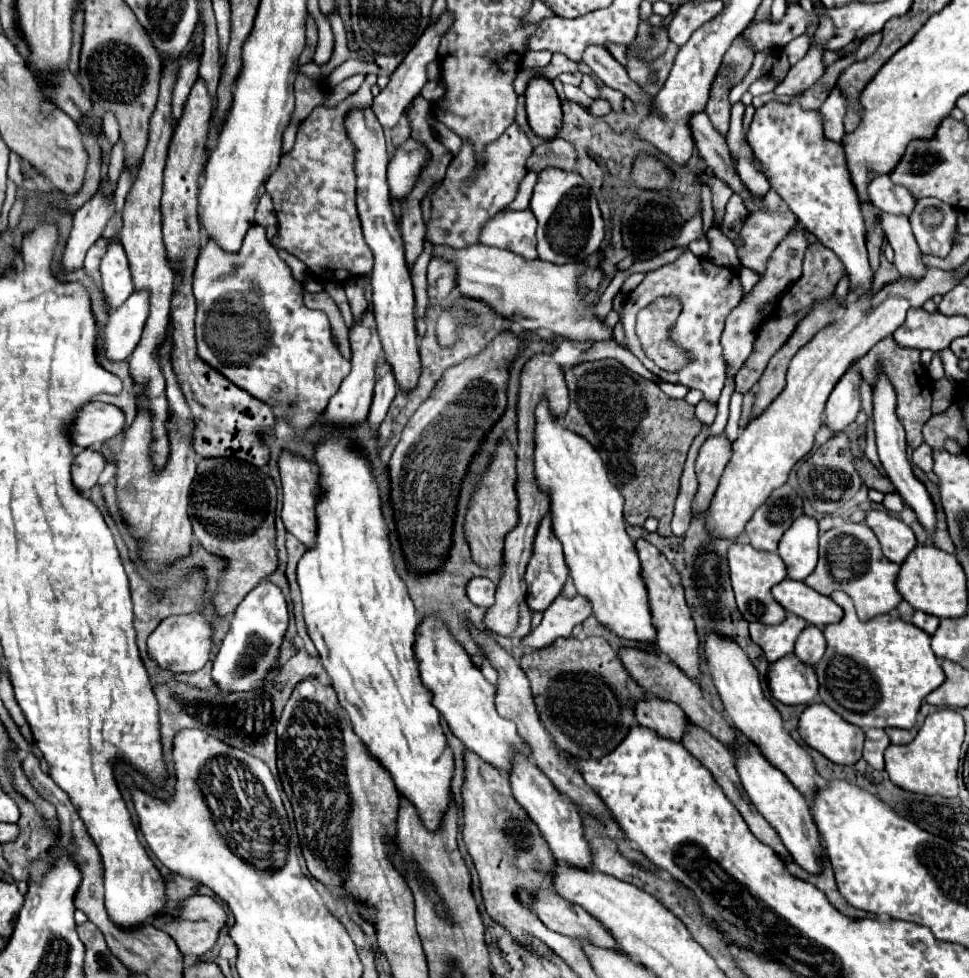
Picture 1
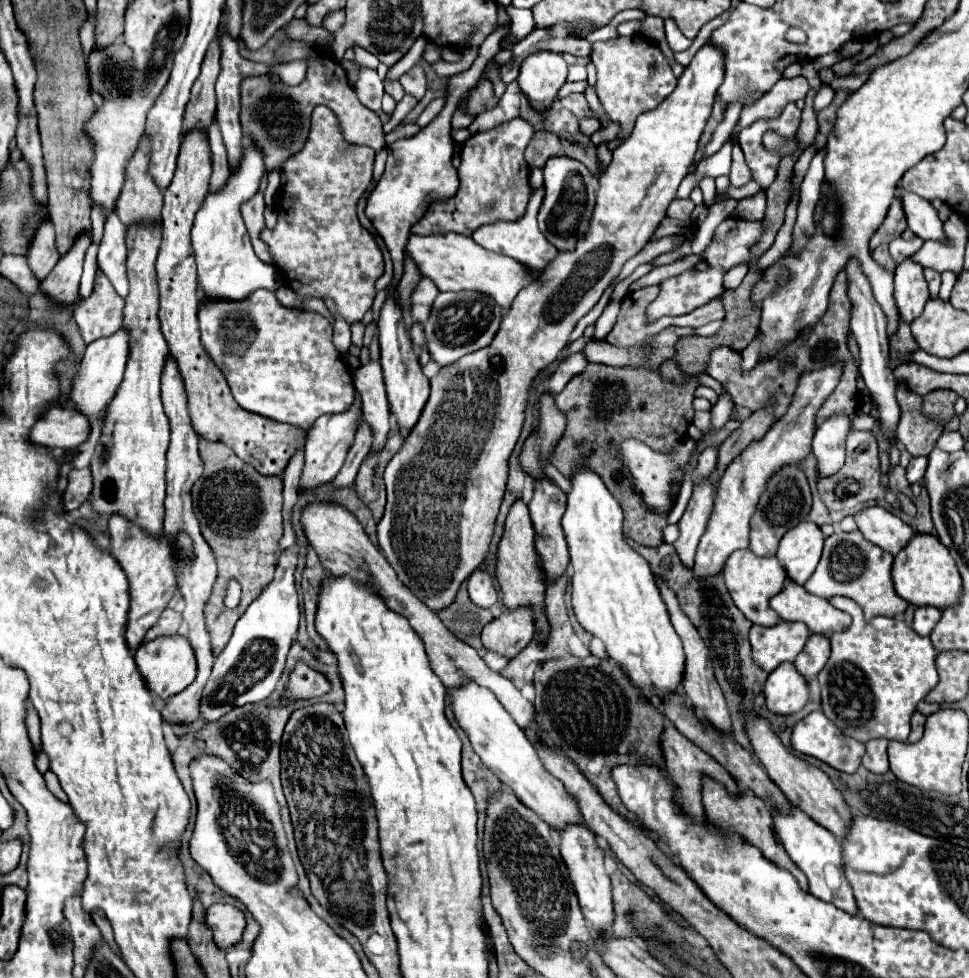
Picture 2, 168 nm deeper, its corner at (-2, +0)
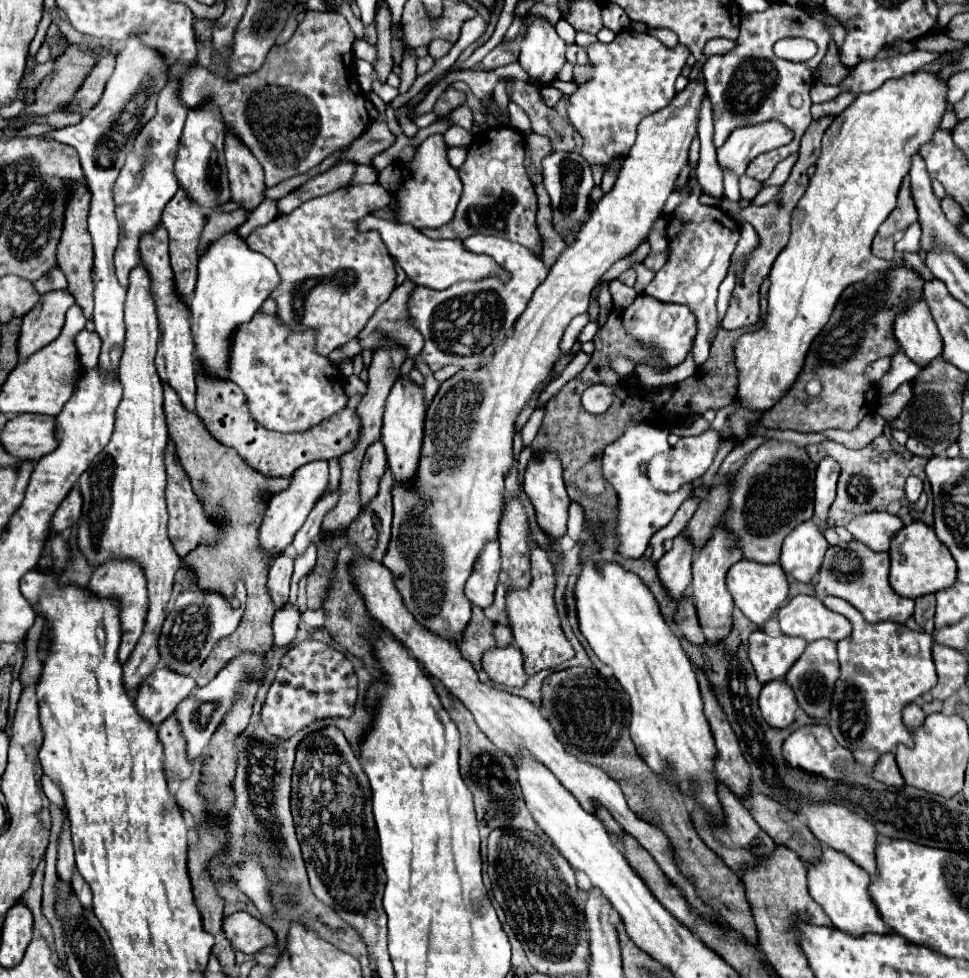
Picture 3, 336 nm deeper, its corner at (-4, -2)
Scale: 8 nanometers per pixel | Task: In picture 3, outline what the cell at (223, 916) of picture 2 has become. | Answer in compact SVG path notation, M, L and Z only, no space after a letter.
M248 912L224 916L224 934L232 946L244 954L254 954L260 948L274 944L274 932Z

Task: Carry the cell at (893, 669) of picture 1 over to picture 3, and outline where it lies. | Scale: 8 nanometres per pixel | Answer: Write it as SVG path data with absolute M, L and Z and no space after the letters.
M826 596L822 602L852 622L852 636L838 642L840 678L832 694L828 726L838 744L850 748L856 764L862 764L870 774L882 754L892 752L898 744L912 746L914 742L902 722L902 710L936 686L932 636L888 620L870 624L850 602L836 596Z

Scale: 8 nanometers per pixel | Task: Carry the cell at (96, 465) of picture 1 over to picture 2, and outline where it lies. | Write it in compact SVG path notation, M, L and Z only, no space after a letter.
M72 468L70 474L68 474L68 486L62 494L62 500L64 500L64 510L66 512L72 512L76 510L82 502L86 502L86 498L90 496L90 470L84 468L84 470L76 470Z

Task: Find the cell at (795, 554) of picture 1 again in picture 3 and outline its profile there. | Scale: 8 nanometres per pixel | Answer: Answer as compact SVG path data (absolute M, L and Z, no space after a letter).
M808 520L796 526L782 544L780 566L786 574L792 574L798 582L812 582L822 566L822 558L828 550L828 542L818 526Z

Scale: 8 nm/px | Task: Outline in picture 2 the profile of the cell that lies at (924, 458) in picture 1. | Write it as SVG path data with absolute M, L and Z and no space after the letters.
M922 456L910 460L910 464L908 464L908 468L906 468L906 476L908 476L908 482L910 482L910 484L916 484L916 482L922 480L922 476L924 476L924 472L926 472L926 464L928 464L928 460L922 458Z

